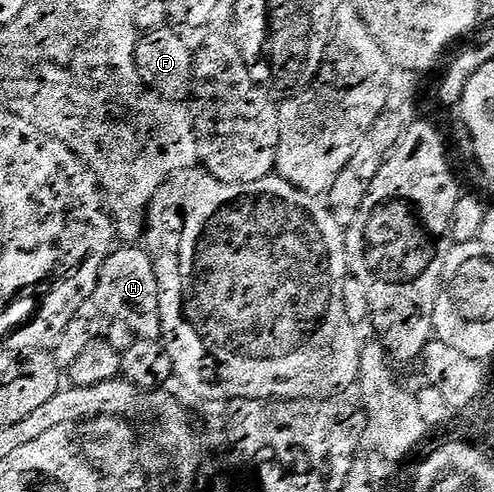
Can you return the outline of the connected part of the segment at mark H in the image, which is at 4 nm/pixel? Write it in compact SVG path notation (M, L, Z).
M142 246L122 247L111 252L110 257L104 262L92 297L93 303L103 317L111 316L116 323L123 324L130 332L135 332L133 335L137 339L158 340L162 334L162 323L158 301L158 279L154 269L155 257L138 248Z

